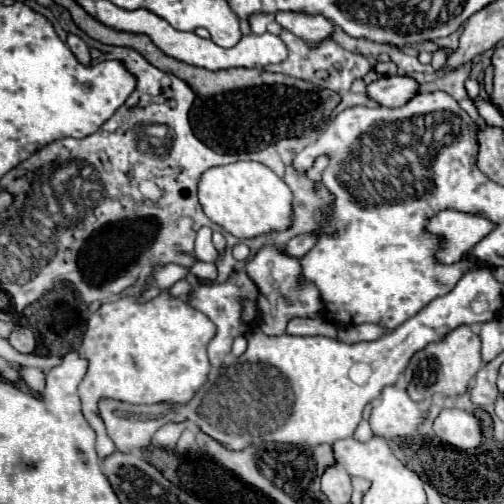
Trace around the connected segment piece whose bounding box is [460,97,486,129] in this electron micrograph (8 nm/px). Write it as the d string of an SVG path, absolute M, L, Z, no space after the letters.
M468 97L462 99L462 101L460 101L460 107L462 107L470 117L472 117L472 121L476 123L478 129L486 129L486 123L484 123L484 119L480 117L480 113L478 113L478 109L476 109L476 105L474 105L472 99L468 99Z

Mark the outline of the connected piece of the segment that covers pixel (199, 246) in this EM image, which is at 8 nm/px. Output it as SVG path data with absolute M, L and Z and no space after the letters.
M202 227L198 231L194 255L198 261L204 261L204 263L214 263L218 259L218 251L212 245L212 229L210 227Z

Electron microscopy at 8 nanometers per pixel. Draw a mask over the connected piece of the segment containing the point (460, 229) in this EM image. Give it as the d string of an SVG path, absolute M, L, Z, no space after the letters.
M444 209L428 219L426 233L440 239L434 259L442 265L452 265L470 257L472 249L490 235L494 227L496 223L484 215Z

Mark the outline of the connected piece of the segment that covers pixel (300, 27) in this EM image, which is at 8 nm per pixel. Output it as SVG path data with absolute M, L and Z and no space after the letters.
M276 13L276 23L286 31L292 31L296 37L304 39L310 49L316 49L322 41L334 35L334 25L322 15L304 15L304 13Z

